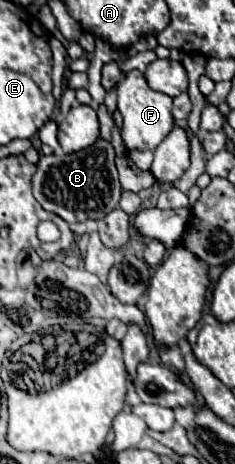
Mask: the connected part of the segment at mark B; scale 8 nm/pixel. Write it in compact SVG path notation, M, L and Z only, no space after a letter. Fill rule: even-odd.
M97 140L93 146L75 152L75 154L67 154L67 156L41 156L39 164L37 164L37 172L33 176L33 196L35 200L49 212L59 214L63 220L67 222L83 222L83 220L101 220L103 216L107 216L111 210L117 208L119 204L119 196L121 196L121 184L119 184L119 174L115 168L115 150L111 146L111 142L105 140Z

